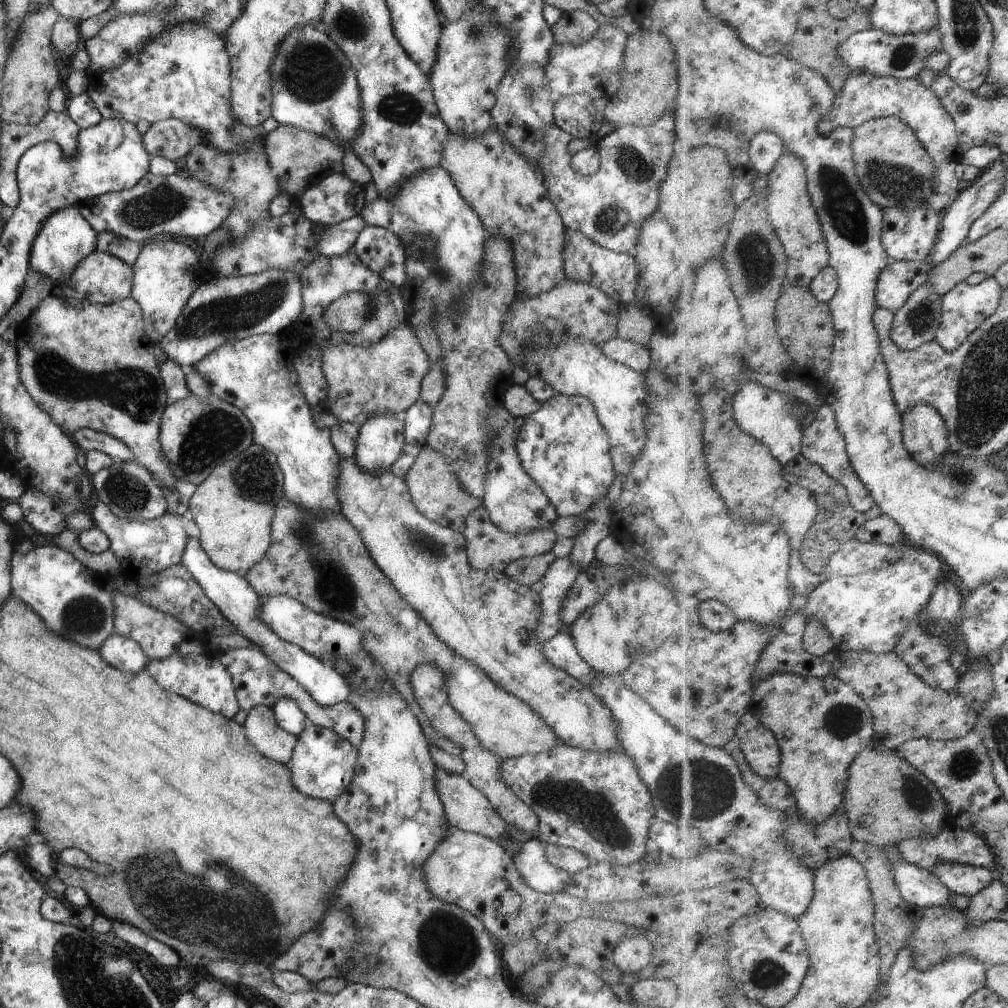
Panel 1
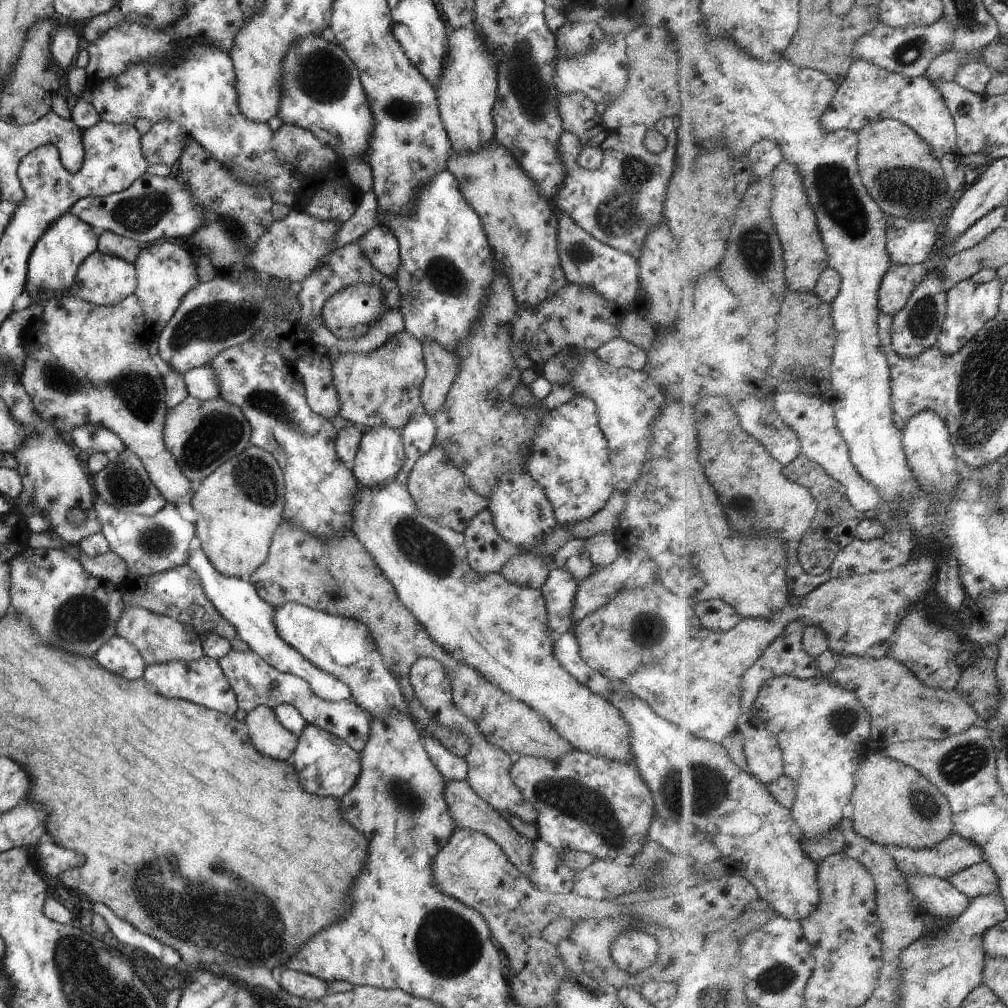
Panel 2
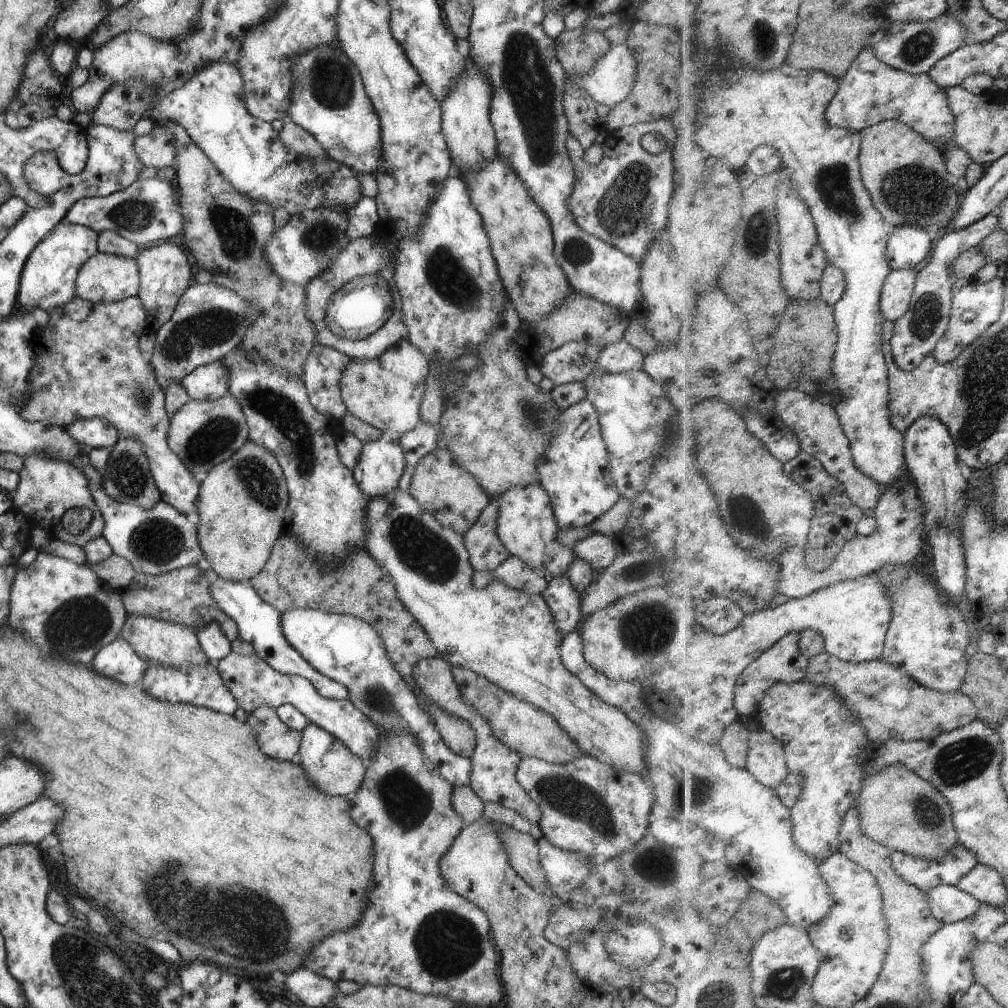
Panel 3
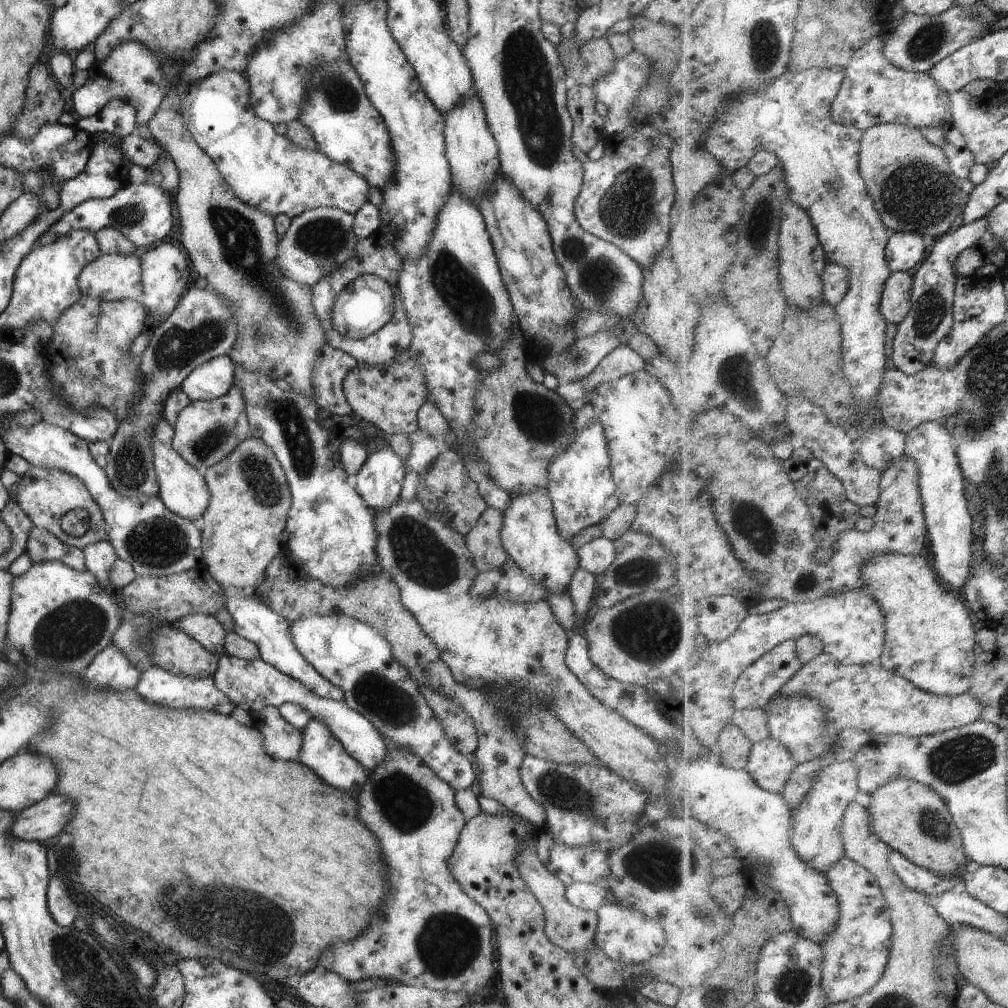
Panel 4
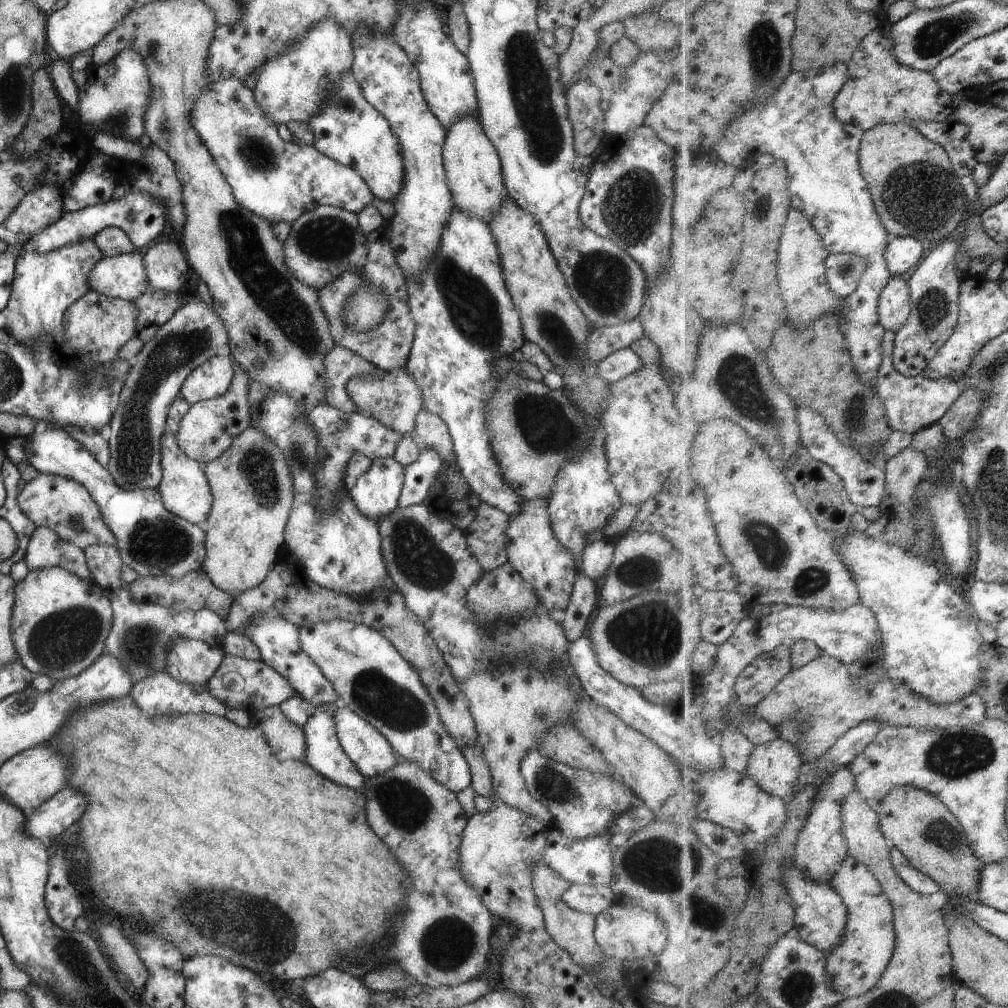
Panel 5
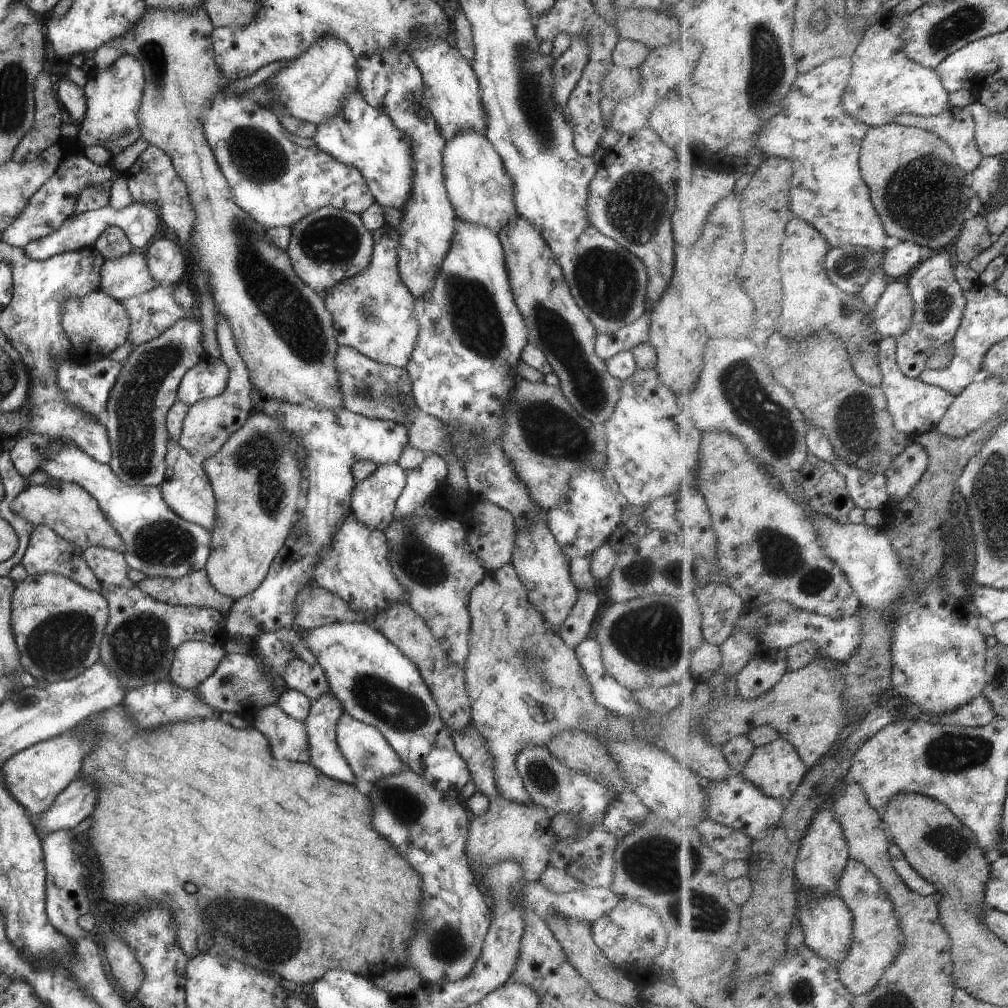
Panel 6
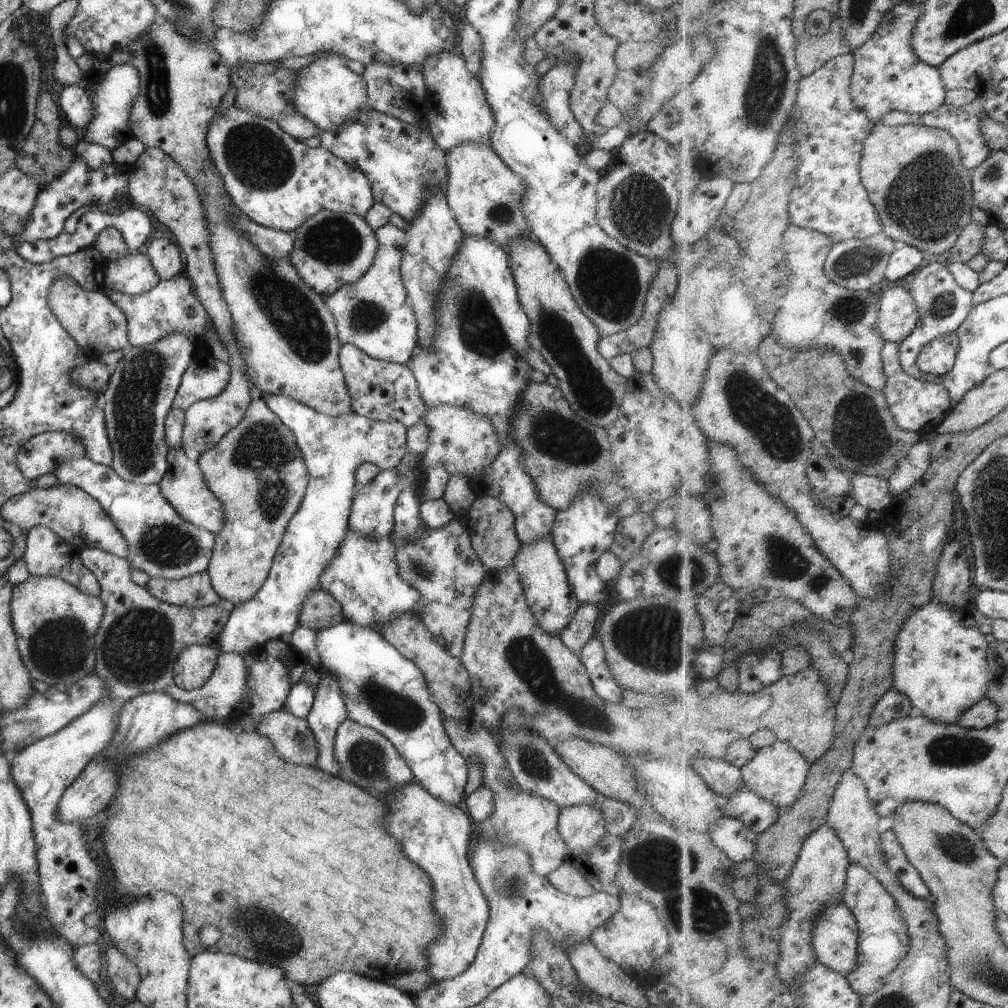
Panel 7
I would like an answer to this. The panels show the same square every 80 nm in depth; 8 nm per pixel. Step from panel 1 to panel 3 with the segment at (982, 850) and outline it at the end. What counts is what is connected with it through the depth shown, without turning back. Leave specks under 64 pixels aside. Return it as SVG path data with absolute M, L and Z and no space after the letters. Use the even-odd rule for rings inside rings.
M959 843L942 861L918 859L901 851L892 851L892 863L898 875L922 891L938 886L954 886L980 862Z

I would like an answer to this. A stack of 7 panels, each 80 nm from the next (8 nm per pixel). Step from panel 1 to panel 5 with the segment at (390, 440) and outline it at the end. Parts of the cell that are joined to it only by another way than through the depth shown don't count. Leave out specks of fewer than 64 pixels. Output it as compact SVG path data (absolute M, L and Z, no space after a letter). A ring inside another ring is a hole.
M381 457L371 461L370 468L356 478L356 483L347 492L357 510L377 524L396 507L403 481L404 468L392 457Z

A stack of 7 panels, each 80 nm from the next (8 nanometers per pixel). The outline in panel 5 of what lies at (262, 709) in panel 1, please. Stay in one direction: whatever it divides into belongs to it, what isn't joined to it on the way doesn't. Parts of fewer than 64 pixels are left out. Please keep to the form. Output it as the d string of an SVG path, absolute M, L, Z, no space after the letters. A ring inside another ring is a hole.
M270 706L263 708L263 710L251 711L249 714L251 726L259 726L263 731L273 754L277 760L303 760L305 741L302 726L291 722L282 712L278 706Z

